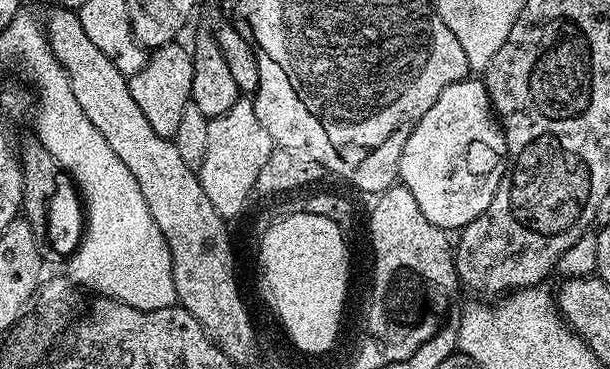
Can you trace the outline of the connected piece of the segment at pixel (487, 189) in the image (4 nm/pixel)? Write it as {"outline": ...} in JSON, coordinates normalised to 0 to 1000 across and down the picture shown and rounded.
{"outline":[[[767,209],[736,230],[710,295],[670,360],[654,439],[659,504],[684,534],[684,556],[710,610],[728,621],[757,621],[769,610],[808,545],[815,501],[831,466],[831,385],[823,341],[808,309],[805,266],[790,211]]]}

